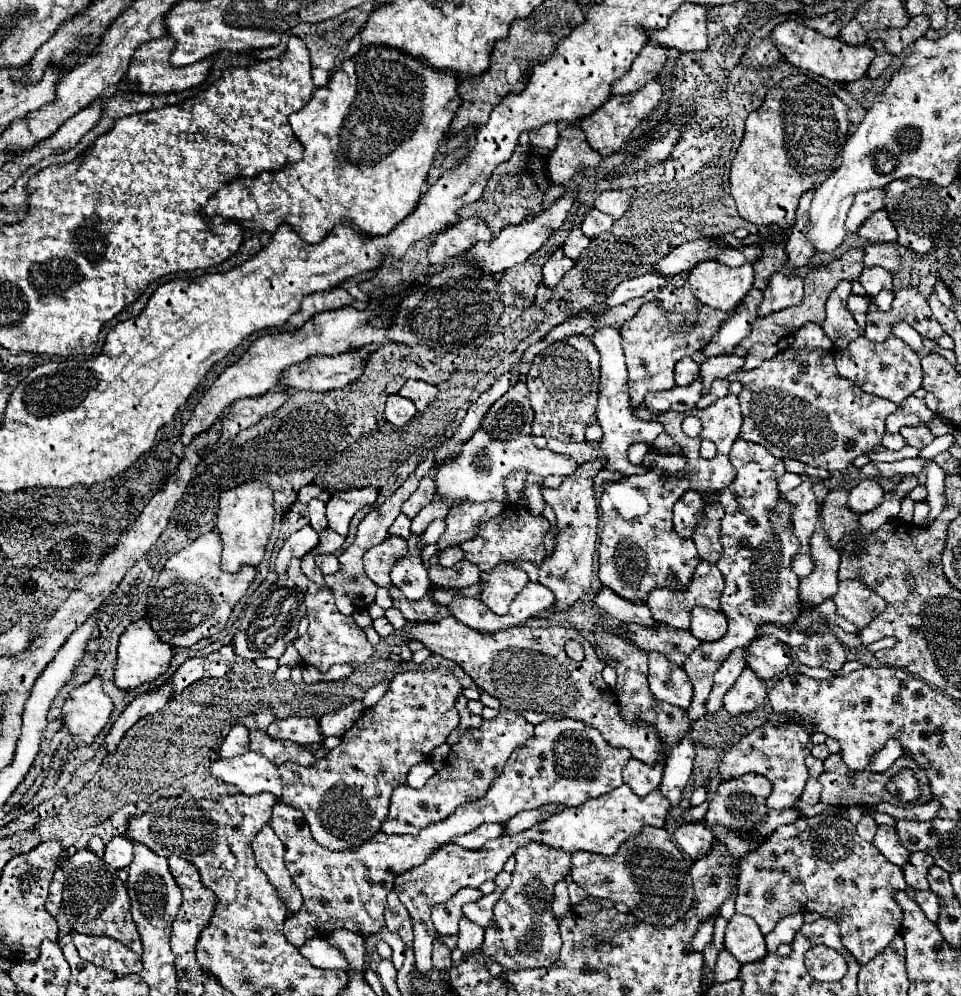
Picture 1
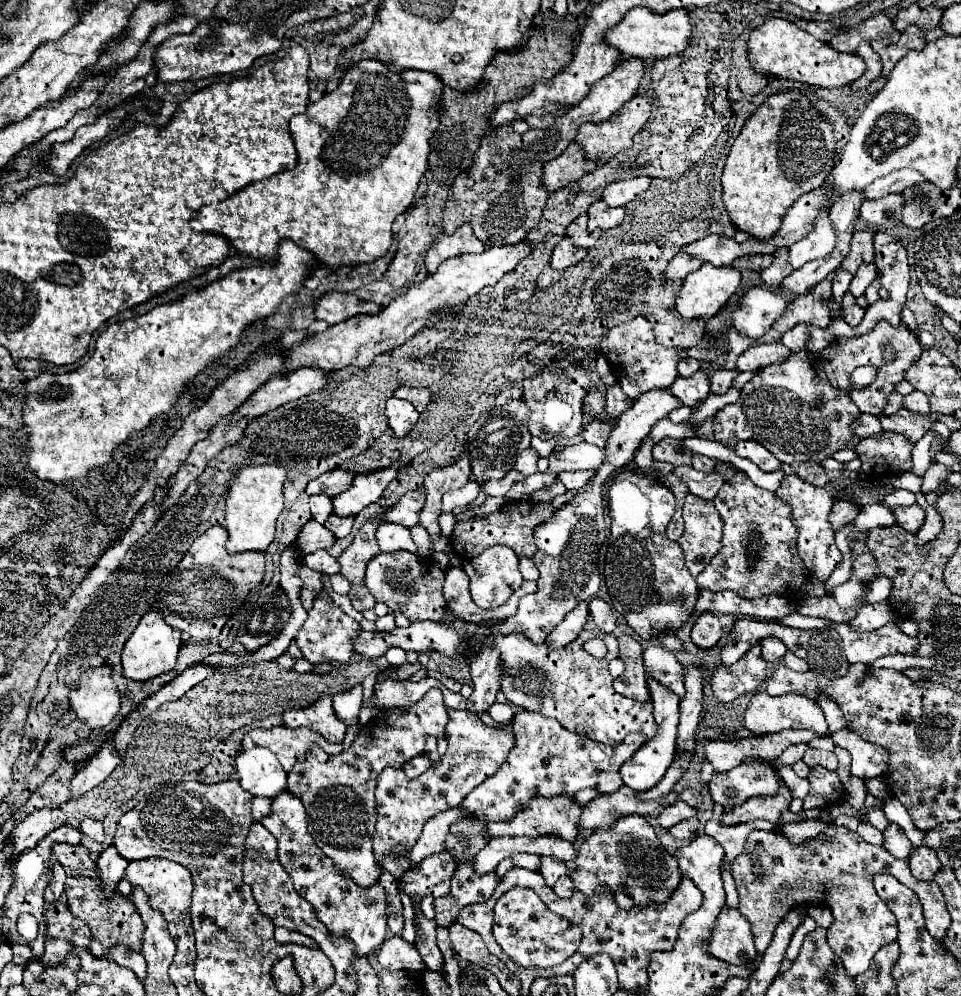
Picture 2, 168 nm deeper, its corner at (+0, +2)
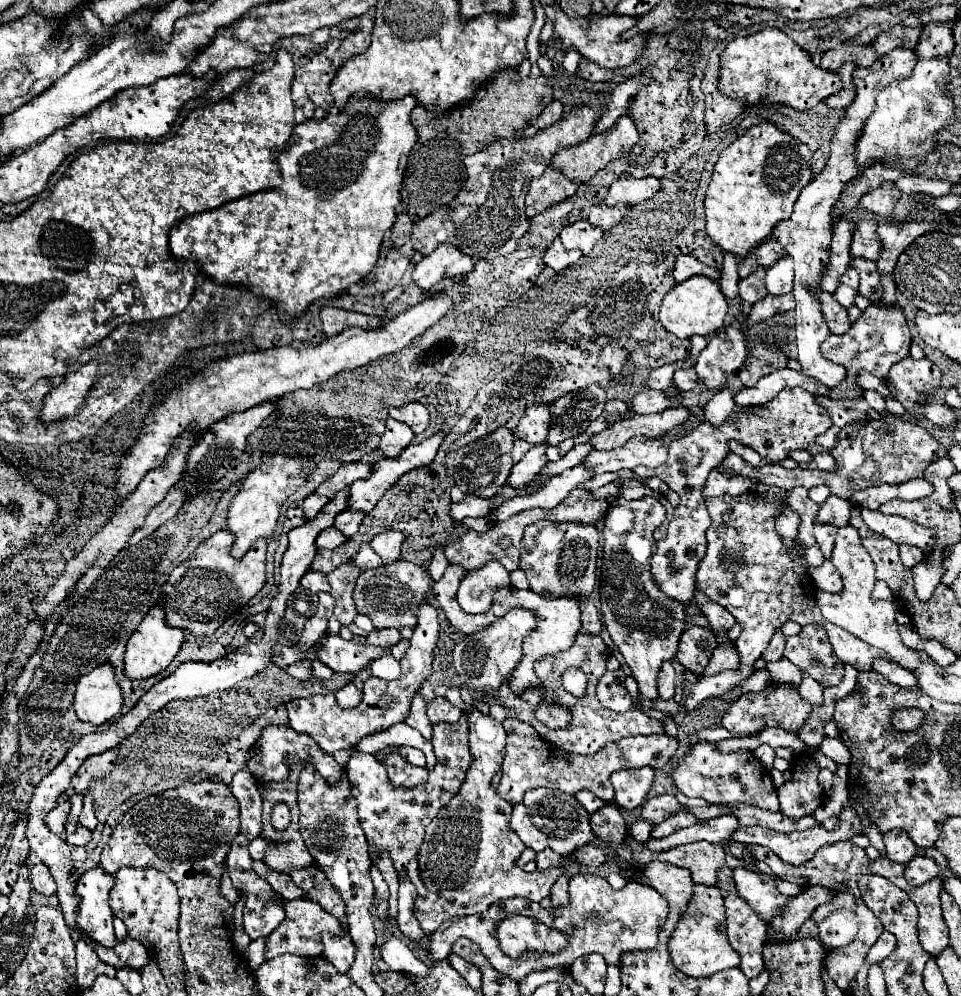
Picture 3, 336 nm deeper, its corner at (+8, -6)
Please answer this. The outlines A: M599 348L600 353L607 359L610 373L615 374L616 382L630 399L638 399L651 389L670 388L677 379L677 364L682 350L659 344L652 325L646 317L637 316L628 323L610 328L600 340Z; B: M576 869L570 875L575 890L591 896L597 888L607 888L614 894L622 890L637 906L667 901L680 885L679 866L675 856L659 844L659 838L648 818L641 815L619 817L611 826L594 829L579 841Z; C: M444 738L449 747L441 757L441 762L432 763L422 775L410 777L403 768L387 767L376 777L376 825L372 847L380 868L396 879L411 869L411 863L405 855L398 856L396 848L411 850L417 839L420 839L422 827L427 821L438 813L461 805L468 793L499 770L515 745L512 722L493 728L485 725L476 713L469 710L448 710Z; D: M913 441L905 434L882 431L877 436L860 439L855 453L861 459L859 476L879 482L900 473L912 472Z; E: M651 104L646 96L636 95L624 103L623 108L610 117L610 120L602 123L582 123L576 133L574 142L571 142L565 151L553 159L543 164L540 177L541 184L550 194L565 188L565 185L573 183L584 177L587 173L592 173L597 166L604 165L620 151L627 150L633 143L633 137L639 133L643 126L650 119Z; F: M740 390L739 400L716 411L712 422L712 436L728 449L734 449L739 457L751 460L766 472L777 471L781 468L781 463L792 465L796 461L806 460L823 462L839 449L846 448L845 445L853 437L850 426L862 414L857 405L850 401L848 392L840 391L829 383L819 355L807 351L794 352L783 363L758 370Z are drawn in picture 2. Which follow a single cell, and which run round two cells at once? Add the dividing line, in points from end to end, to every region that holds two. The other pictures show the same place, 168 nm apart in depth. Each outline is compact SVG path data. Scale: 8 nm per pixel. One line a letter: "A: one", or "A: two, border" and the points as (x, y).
A: one
B: one
C: one
D: one
E: two, border (573, 142), (581, 149), (582, 155), (586, 159), (592, 160), (597, 165)
F: two, border (734, 448), (740, 440), (757, 440), (780, 463)

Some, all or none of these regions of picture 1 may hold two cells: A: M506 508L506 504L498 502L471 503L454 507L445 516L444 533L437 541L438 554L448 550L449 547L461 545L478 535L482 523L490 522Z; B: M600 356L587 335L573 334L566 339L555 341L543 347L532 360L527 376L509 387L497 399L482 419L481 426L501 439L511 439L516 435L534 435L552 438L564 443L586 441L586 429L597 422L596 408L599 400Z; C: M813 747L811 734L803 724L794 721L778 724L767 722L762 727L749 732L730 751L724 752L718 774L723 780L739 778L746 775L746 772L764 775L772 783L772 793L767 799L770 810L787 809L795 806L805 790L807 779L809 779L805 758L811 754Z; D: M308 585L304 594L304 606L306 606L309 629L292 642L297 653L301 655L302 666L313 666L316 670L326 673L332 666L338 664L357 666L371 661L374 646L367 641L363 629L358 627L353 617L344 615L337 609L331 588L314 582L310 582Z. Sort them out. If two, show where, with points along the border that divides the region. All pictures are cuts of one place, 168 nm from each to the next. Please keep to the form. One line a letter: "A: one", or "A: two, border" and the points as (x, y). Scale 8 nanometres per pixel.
A: one
B: two, border (524, 379), (533, 412), (530, 425), (532, 433)
C: one
D: one

